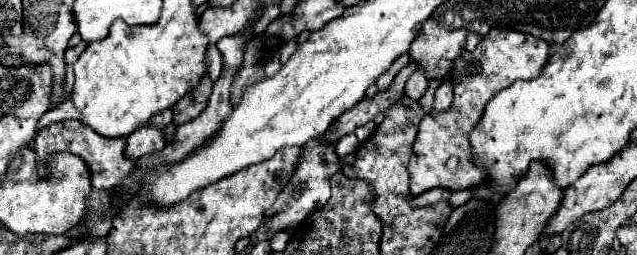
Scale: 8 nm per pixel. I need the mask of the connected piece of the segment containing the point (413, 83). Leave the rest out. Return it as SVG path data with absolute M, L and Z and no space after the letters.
M416 70L416 72L408 78L408 82L406 82L406 86L404 86L404 94L406 94L408 98L412 98L412 100L420 100L420 96L424 94L426 88L428 88L428 82L426 82L424 72L422 72L422 70Z

